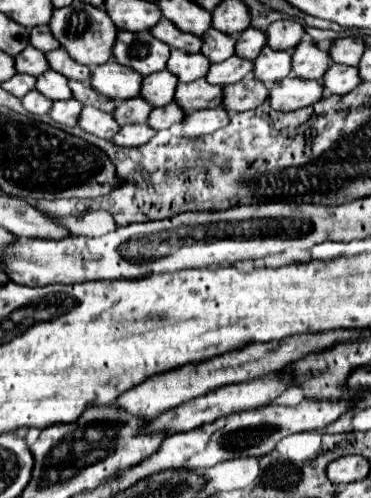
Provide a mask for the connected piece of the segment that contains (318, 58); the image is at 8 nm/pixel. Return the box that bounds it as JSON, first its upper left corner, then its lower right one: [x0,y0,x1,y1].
[292,37,330,81]

